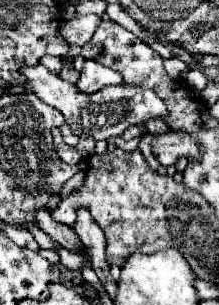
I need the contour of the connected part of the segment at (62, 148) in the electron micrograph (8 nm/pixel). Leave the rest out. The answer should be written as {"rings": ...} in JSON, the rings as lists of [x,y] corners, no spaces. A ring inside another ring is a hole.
{"rings":[[[53,131],[53,133],[55,133],[55,135],[53,135],[53,147],[57,147],[57,155],[59,155],[65,163],[73,163],[73,165],[77,165],[77,163],[81,161],[81,155],[61,139],[59,131]]]}

